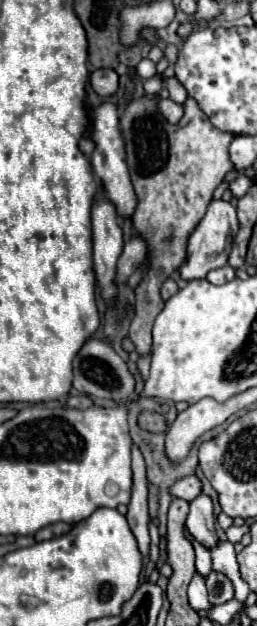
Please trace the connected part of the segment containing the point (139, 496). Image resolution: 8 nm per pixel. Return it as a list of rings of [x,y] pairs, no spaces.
[[[138,446],[132,448],[132,470],[134,470],[134,488],[132,488],[132,500],[128,504],[126,518],[128,518],[134,538],[138,540],[140,554],[148,556],[148,550],[150,550],[150,534],[148,534],[150,516],[148,516],[148,506],[146,506],[148,482],[146,482],[146,464]]]

